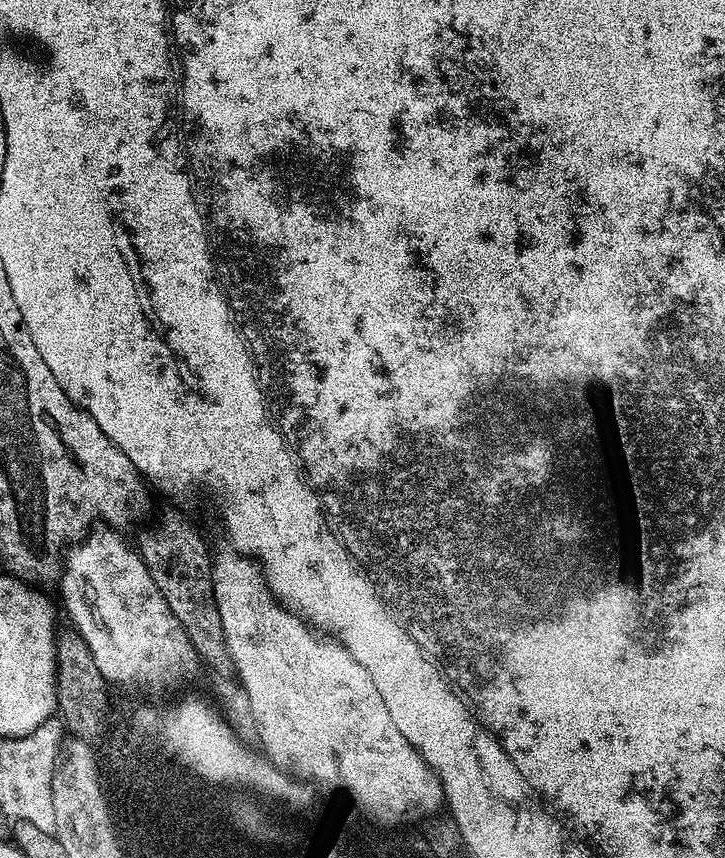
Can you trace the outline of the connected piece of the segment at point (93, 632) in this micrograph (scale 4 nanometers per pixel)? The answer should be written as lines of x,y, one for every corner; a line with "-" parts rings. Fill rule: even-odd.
93,527
87,536
67,549
66,555
62,560
62,571
58,577
60,600
64,603
64,608
68,611
69,618
72,619
71,627
85,640
86,646
92,651
95,665
101,670
102,678
107,680
109,685
115,686
115,684
121,684
122,687
129,688
132,692
160,692
163,688
172,688
175,684
182,683
187,676
194,675
196,664
198,665
198,657
194,646
190,642
190,638
186,634
186,630
182,626
182,622
178,622
174,610
170,610
166,598
162,598
154,578
150,578
150,570
144,565
144,559
141,558
139,551
133,545
131,548
112,528
115,527

